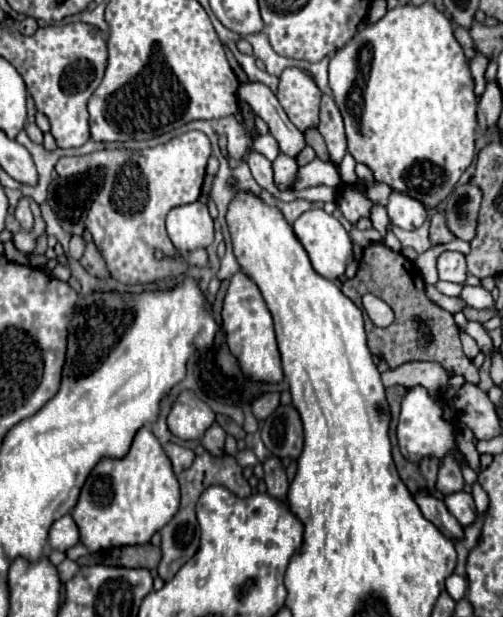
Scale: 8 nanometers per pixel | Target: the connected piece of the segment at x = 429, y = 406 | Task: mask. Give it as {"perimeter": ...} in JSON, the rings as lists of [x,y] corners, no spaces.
{"perimeter":[[[415,386],[407,392],[407,396],[403,398],[401,404],[401,416],[399,416],[399,426],[397,426],[397,440],[399,440],[399,448],[401,454],[411,460],[411,462],[419,462],[425,456],[437,456],[443,458],[449,450],[455,450],[457,460],[463,460],[461,452],[457,450],[455,444],[455,434],[453,434],[453,424],[445,422],[441,416],[441,408],[439,408],[439,400],[433,400],[427,390],[423,386]]]}

